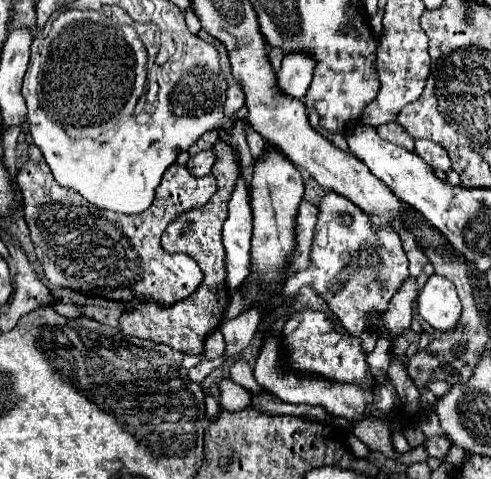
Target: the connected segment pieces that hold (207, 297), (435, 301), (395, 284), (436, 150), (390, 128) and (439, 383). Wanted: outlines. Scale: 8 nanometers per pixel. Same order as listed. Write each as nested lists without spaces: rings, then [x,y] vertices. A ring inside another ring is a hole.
[[[218,141],[214,145],[216,151],[216,163],[212,167],[212,175],[218,179],[218,189],[212,195],[212,199],[198,209],[192,209],[190,213],[182,213],[178,219],[174,219],[168,229],[162,235],[162,247],[168,253],[188,253],[202,269],[204,281],[202,285],[184,301],[178,301],[174,307],[158,307],[154,303],[142,303],[134,305],[132,311],[124,313],[120,319],[122,333],[134,335],[140,339],[150,339],[156,343],[166,343],[172,349],[184,351],[188,355],[200,355],[204,347],[204,339],[222,323],[224,309],[228,303],[228,289],[224,285],[224,245],[222,245],[222,223],[228,215],[228,201],[234,191],[234,183],[240,173],[240,165],[234,157],[234,151],[224,141]]]
[[[432,275],[418,297],[420,317],[436,331],[452,331],[462,315],[454,283],[442,275]]]
[[[328,191],[318,203],[318,223],[314,229],[314,243],[310,251],[310,267],[294,277],[290,277],[280,295],[284,299],[298,293],[302,285],[312,287],[312,291],[326,301],[330,311],[340,319],[340,323],[356,337],[368,329],[370,315],[384,315],[392,297],[400,291],[402,283],[408,279],[408,259],[402,249],[398,233],[390,227],[390,233],[378,233],[372,219],[364,215],[360,207],[350,203],[346,197]],[[396,239],[396,249],[386,245]]]
[[[416,141],[416,151],[418,157],[422,157],[432,169],[448,171],[450,169],[450,157],[446,149],[434,141]]]
[[[396,121],[378,127],[378,135],[380,135],[382,139],[386,139],[386,141],[392,141],[392,143],[396,143],[396,145],[402,145],[402,147],[408,149],[408,151],[414,151],[414,139],[412,139],[412,137],[400,127],[400,123],[396,123]]]
[[[437,379],[429,381],[427,387],[437,398],[442,397],[451,389],[451,385],[446,381]]]

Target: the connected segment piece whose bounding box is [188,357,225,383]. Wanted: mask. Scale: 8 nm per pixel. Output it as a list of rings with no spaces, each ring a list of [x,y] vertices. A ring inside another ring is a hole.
[[[220,357],[220,359],[214,359],[214,361],[202,361],[200,365],[192,367],[192,369],[188,371],[188,375],[190,375],[190,379],[192,379],[194,383],[202,383],[202,381],[210,375],[210,371],[214,371],[216,367],[220,367],[224,361],[225,359],[223,357]]]

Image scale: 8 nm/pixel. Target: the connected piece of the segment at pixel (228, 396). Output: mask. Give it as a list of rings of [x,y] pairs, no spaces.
[[[220,379],[216,381],[220,387],[220,407],[226,411],[238,411],[244,407],[252,405],[252,393],[246,391],[242,385],[230,381],[230,379]]]

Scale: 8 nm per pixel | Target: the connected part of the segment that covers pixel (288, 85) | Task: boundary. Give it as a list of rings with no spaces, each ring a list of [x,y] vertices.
[[[290,53],[284,57],[280,71],[276,73],[278,89],[288,97],[304,97],[306,89],[310,87],[310,79],[314,73],[314,59],[304,53]]]

